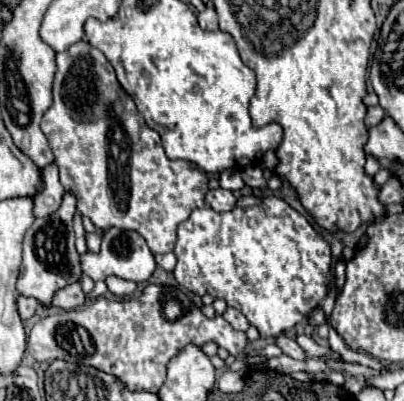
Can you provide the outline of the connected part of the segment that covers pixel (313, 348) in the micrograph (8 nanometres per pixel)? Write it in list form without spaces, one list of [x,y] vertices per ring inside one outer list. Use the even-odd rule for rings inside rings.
[[[298,335],[296,338],[299,346],[304,350],[307,358],[309,359],[312,356],[323,357],[323,358],[332,358],[328,356],[328,350],[315,342],[315,340],[306,335]]]

